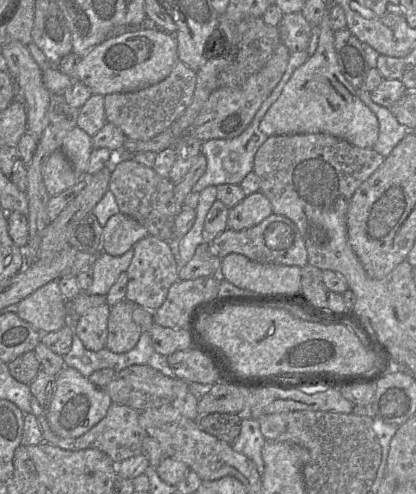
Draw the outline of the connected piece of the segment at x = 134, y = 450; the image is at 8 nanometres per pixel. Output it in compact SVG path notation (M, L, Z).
M112 402L105 417L89 431L77 438L63 438L55 434L48 423L46 413L38 414L37 420L43 434L43 440L65 450L98 449L108 455L116 464L142 454L142 440L147 436L139 424L139 411Z

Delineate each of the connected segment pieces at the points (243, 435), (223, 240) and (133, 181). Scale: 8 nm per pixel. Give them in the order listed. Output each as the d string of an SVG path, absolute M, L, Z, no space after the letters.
M243 418L237 439L231 444L233 450L244 454L255 465L260 476L264 472L262 448L266 440L263 437L258 419Z
M274 213L247 229L235 231L227 228L209 245L211 253L221 259L235 253L257 262L296 265L301 268L308 264L305 241L297 226L291 219Z
M133 159L118 162L110 173L108 183L108 191L113 193L119 212L143 225L148 234L165 241L173 239L175 218L183 207L175 202L174 187L169 178Z

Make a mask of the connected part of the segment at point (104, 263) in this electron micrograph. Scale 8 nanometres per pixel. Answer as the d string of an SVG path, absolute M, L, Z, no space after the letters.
M133 248L124 253L121 256L111 256L107 253L102 252L97 260L92 265L93 270L93 282L87 291L82 291L85 295L105 295L109 292L110 288L117 281L120 275L128 269L131 260L133 258Z

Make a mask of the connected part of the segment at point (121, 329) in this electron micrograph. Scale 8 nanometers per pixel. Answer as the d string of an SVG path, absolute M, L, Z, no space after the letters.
M125 299L110 307L105 349L125 353L137 345L142 331L132 318L135 305Z

